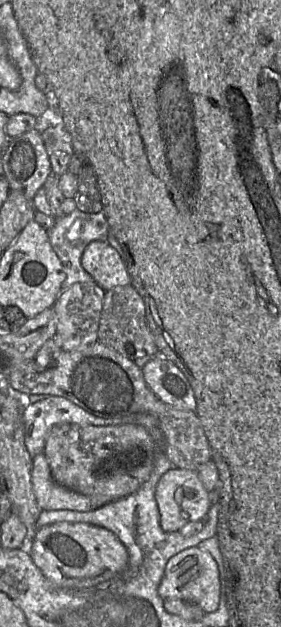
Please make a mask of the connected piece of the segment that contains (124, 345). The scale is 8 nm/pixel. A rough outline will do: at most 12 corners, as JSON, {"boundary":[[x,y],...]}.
{"boundary":[[132,284],[105,292],[98,343],[138,363],[159,354]]}

